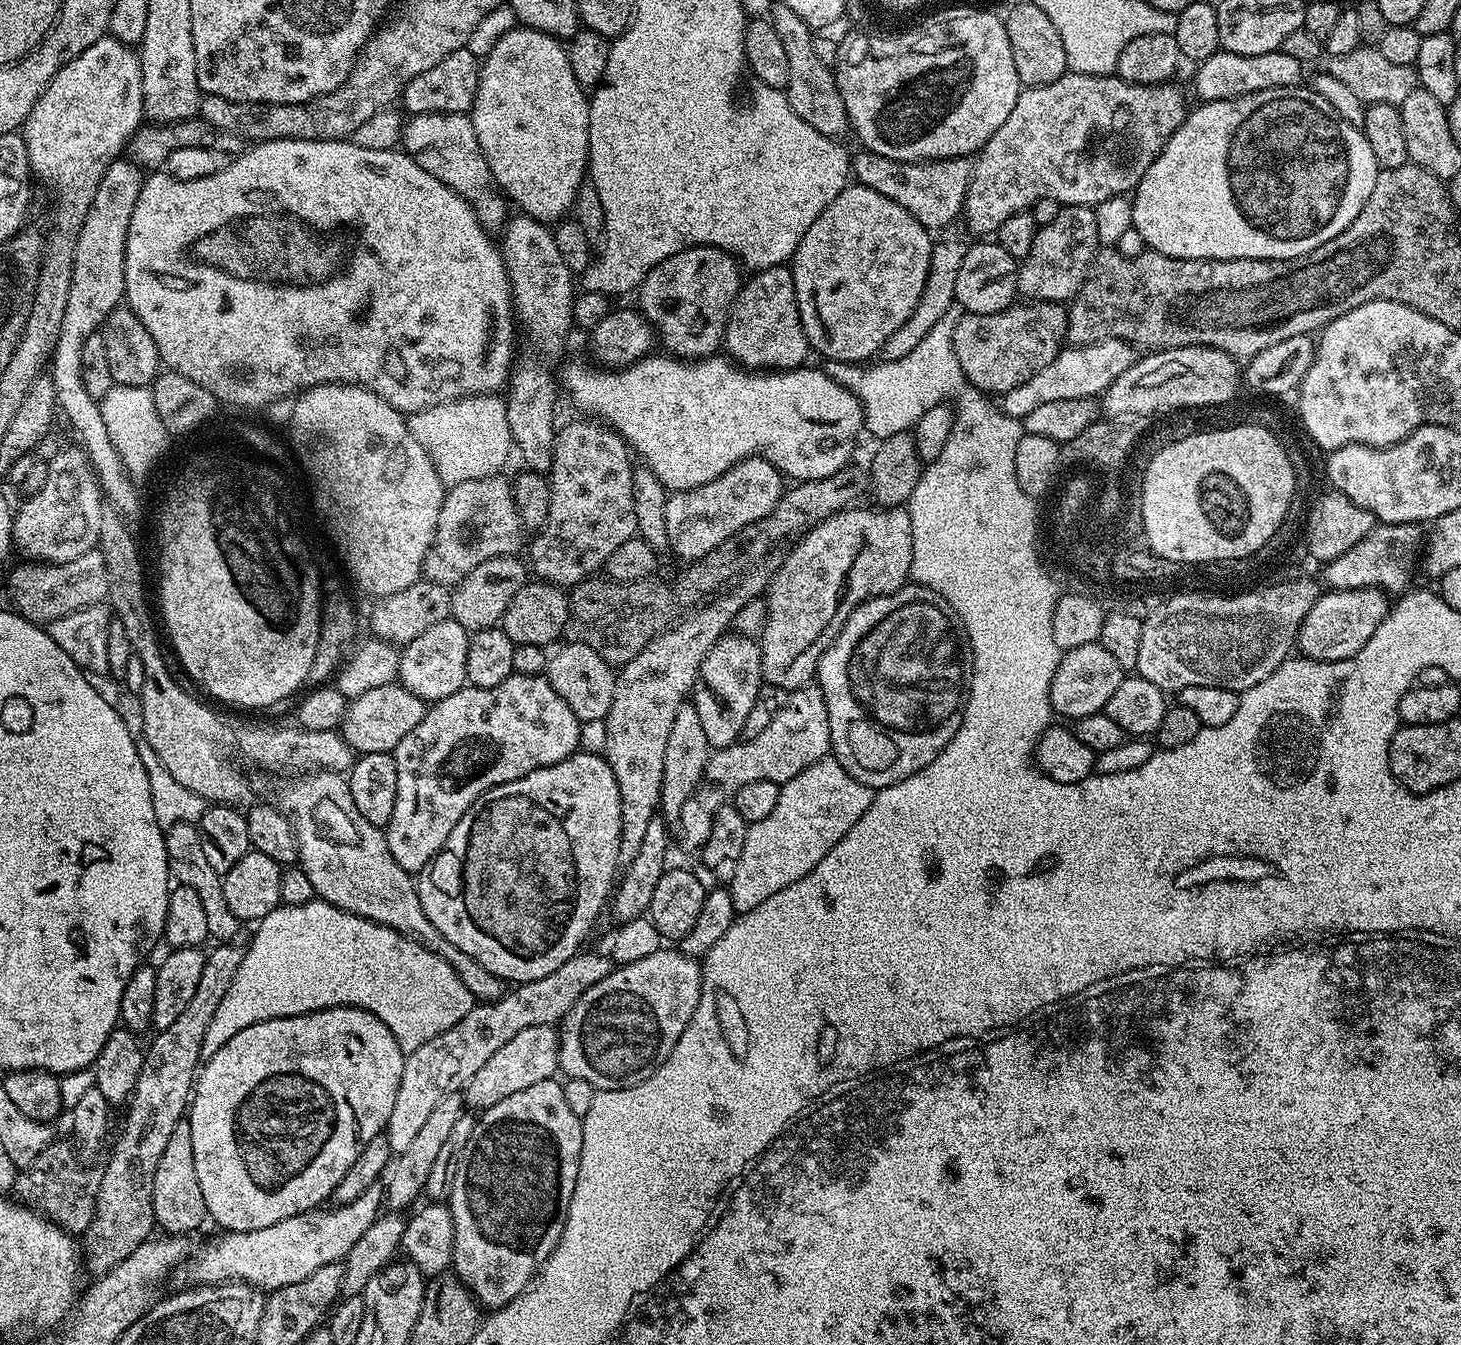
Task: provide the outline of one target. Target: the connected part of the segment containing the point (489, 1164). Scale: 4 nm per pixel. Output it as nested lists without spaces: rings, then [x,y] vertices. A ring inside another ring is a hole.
[[[559,1079],[534,1082],[502,1102],[479,1113],[474,1134],[466,1142],[446,1201],[454,1224],[452,1268],[456,1277],[472,1291],[476,1303],[488,1310],[506,1306],[533,1283],[548,1255],[562,1238],[570,1198],[578,1178],[582,1154],[581,1117],[570,1110]]]

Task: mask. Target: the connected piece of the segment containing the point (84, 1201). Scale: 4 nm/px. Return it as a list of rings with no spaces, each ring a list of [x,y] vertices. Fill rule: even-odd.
[[[51,1142],[46,1145],[45,1149],[34,1158],[34,1162],[19,1169],[11,1191],[14,1196],[16,1194],[15,1199],[25,1208],[31,1208],[33,1212],[39,1212],[47,1220],[53,1220],[65,1232],[82,1234],[88,1229],[96,1213],[101,1169],[83,1164],[76,1157],[77,1149],[69,1144]]]

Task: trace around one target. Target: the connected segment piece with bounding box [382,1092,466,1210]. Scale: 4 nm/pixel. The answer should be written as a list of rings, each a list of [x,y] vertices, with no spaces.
[[[451,1092],[446,1094],[446,1098],[438,1098],[434,1110],[430,1110],[430,1114],[426,1114],[426,1122],[422,1126],[422,1130],[418,1130],[418,1135],[410,1142],[410,1146],[406,1146],[406,1150],[395,1153],[394,1159],[389,1163],[382,1177],[384,1204],[389,1209],[405,1210],[404,1208],[408,1207],[411,1209],[417,1203],[415,1200],[424,1196],[426,1177],[430,1174],[431,1167],[434,1166],[436,1156],[446,1142],[446,1137],[450,1135],[454,1122],[458,1122],[458,1118],[465,1115],[465,1112],[466,1105],[460,1092]]]

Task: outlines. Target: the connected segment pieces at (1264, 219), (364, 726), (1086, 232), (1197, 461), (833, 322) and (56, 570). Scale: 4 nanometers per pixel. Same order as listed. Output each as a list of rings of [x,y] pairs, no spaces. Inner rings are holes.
[[[1311,87],[1262,90],[1233,100],[1210,100],[1196,107],[1189,111],[1182,126],[1174,130],[1162,154],[1154,158],[1150,170],[1142,174],[1142,182],[1138,182],[1131,197],[1132,227],[1151,251],[1183,260],[1289,260],[1305,256],[1310,250],[1330,242],[1330,238],[1342,234],[1342,230],[1358,218],[1362,206],[1366,206],[1366,198],[1370,198],[1370,190],[1374,190],[1374,182],[1382,171],[1374,162],[1370,142],[1366,142],[1361,129],[1350,126],[1350,122],[1346,122],[1346,118],[1342,118],[1342,114],[1338,114],[1338,110],[1334,110],[1334,106]]]
[[[387,684],[377,686],[375,690],[366,690],[357,700],[349,703],[344,722],[342,735],[353,753],[363,754],[365,752],[391,752],[395,753],[398,742],[422,722],[426,711],[426,701],[418,698],[410,690],[406,690],[403,684]]]
[[[1065,204],[1061,207],[1058,218],[1054,218],[1054,222],[1037,227],[1034,246],[1030,246],[1030,254],[1026,254],[1026,258],[1018,264],[1016,290],[1025,301],[1059,305],[1061,302],[1071,301],[1072,297],[1078,294],[1082,282],[1088,276],[1088,267],[1101,247],[1095,217],[1095,207],[1086,204]]]
[[[1238,422],[1230,430],[1219,430],[1216,436],[1196,436],[1184,440],[1184,444],[1175,444],[1168,452],[1158,454],[1156,464],[1148,471],[1148,492],[1144,492],[1142,515],[1148,516],[1148,536],[1151,544],[1156,544],[1154,555],[1163,554],[1168,557],[1173,566],[1180,564],[1212,564],[1215,560],[1235,562],[1241,554],[1252,553],[1260,540],[1268,536],[1268,532],[1276,529],[1276,520],[1284,513],[1284,504],[1288,504],[1288,492],[1292,492],[1292,472],[1288,472],[1288,460],[1284,460],[1284,452],[1280,452],[1280,443],[1275,432],[1260,428],[1253,422]]]
[[[855,182],[845,186],[838,198],[814,218],[814,226],[806,230],[806,238],[802,238],[790,261],[800,321],[811,351],[821,352],[825,361],[837,360],[840,364],[856,366],[871,361],[875,357],[872,355],[883,349],[886,338],[914,314],[914,306],[922,298],[934,243],[928,236],[929,229],[902,210],[898,202],[890,202],[890,198],[882,198],[882,194]]]
[[[99,550],[61,564],[24,563],[28,564],[18,565],[8,576],[8,596],[12,599],[11,607],[33,624],[47,626],[66,614],[74,614],[74,610],[101,603],[108,595],[106,562],[102,562]]]

